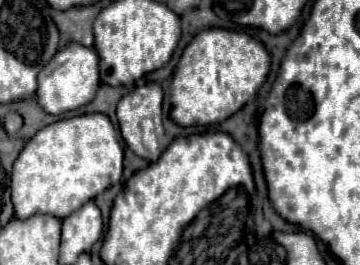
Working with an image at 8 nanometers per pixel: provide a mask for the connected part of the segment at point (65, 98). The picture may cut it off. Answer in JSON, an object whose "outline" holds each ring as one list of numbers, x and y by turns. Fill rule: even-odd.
{"outline":[[67,44,37,76,39,106,49,114,63,114,89,104,101,84,98,65,99,58,93,48,85,48,83,44]]}

